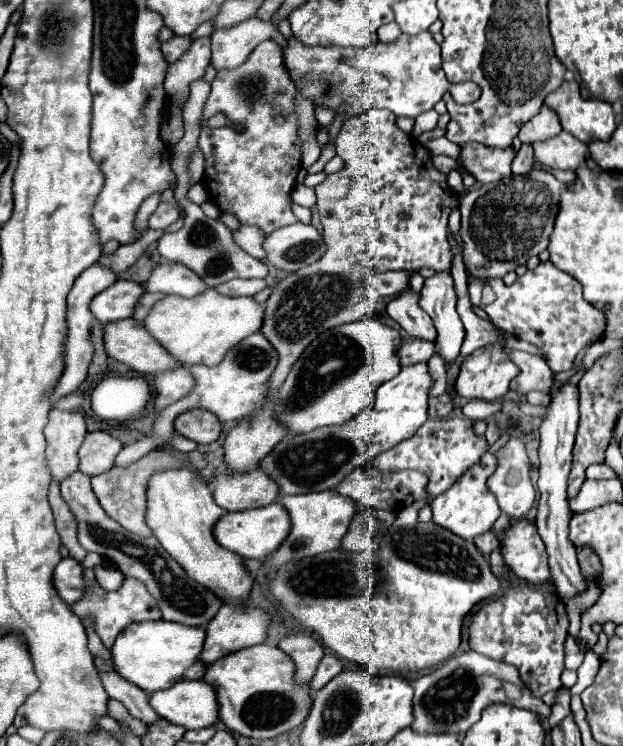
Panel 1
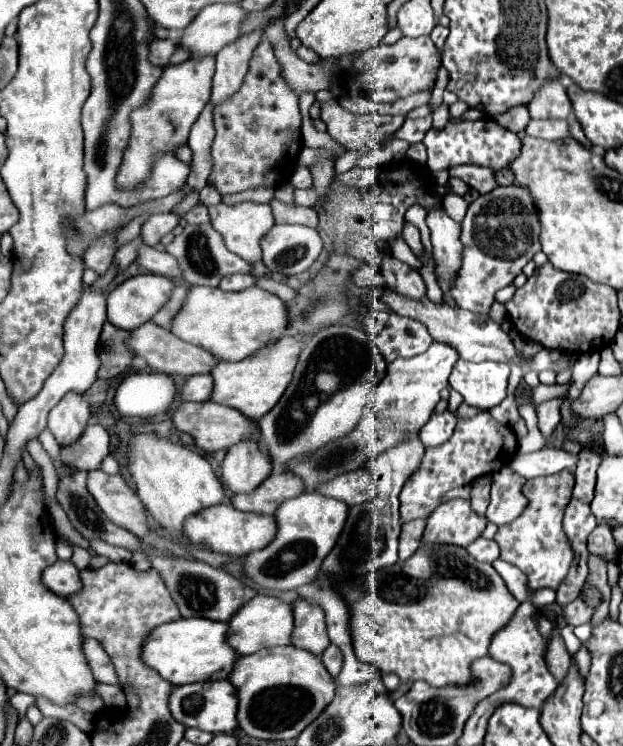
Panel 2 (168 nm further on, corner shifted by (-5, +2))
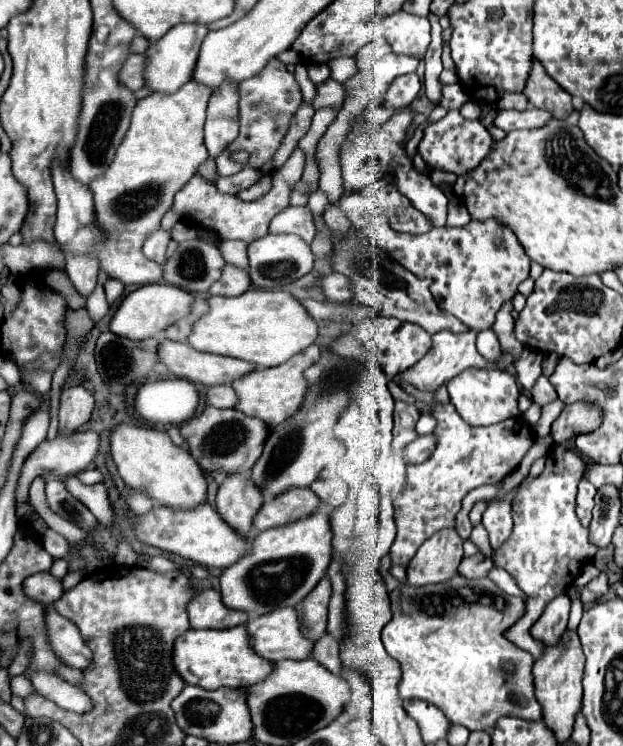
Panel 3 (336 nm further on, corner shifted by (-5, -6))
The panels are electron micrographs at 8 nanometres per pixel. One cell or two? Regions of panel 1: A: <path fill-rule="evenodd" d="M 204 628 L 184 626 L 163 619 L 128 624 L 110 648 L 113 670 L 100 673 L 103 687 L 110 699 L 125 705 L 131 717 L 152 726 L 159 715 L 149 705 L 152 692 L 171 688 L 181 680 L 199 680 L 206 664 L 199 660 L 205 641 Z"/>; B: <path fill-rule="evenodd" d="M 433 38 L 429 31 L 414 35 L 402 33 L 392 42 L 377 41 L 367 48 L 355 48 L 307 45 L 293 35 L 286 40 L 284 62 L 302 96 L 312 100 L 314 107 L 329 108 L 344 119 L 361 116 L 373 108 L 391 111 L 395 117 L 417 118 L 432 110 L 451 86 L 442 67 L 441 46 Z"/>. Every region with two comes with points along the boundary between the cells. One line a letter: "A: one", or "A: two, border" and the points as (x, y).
A: two, border (113, 669), (118, 675), (149, 694)
B: one

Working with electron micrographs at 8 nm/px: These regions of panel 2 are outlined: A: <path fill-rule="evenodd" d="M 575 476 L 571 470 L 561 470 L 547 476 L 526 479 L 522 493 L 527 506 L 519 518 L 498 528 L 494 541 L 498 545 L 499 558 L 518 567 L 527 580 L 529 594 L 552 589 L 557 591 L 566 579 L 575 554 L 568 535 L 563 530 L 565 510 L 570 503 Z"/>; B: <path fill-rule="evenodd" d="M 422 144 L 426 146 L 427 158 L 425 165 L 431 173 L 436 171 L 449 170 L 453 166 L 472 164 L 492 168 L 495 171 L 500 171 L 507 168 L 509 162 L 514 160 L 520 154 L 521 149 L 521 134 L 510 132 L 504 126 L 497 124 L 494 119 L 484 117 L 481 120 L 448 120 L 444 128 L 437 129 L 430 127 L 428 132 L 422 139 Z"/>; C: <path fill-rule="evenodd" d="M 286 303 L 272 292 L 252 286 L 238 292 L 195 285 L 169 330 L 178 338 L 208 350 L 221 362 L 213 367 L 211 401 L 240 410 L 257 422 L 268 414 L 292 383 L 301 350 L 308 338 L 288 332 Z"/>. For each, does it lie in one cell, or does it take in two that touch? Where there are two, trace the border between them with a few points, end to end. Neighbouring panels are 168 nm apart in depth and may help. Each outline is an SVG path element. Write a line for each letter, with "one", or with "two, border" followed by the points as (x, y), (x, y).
A: one
B: one
C: two, border (287, 332), (275, 342), (257, 349), (243, 359), (221, 361)

